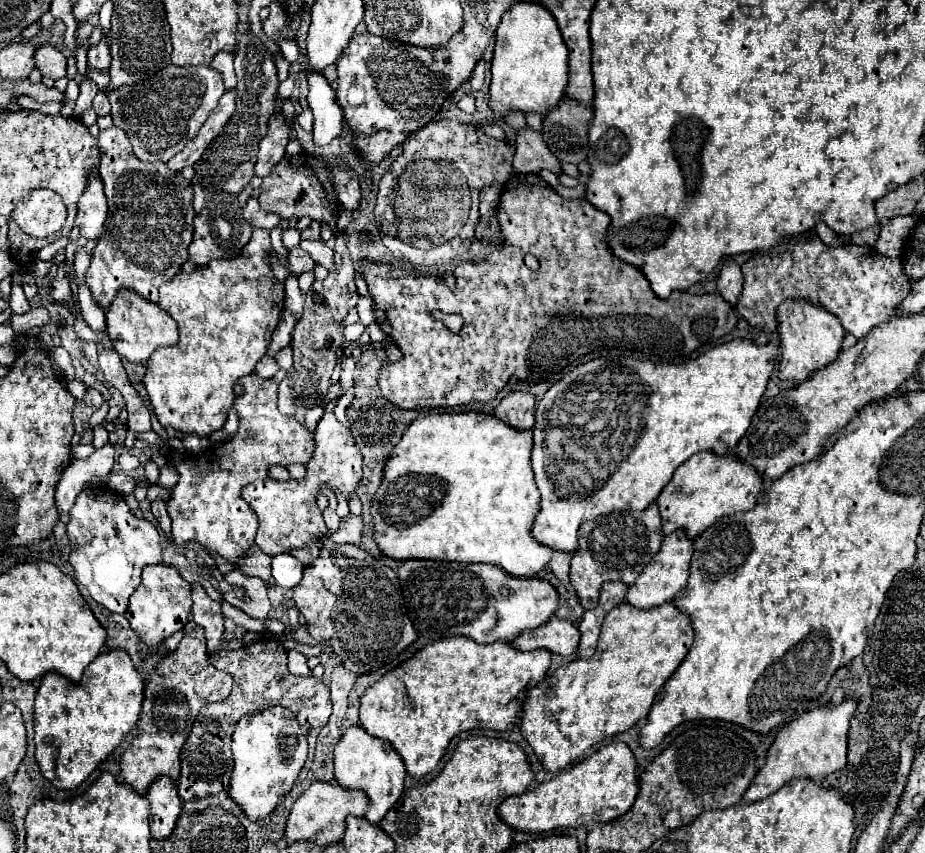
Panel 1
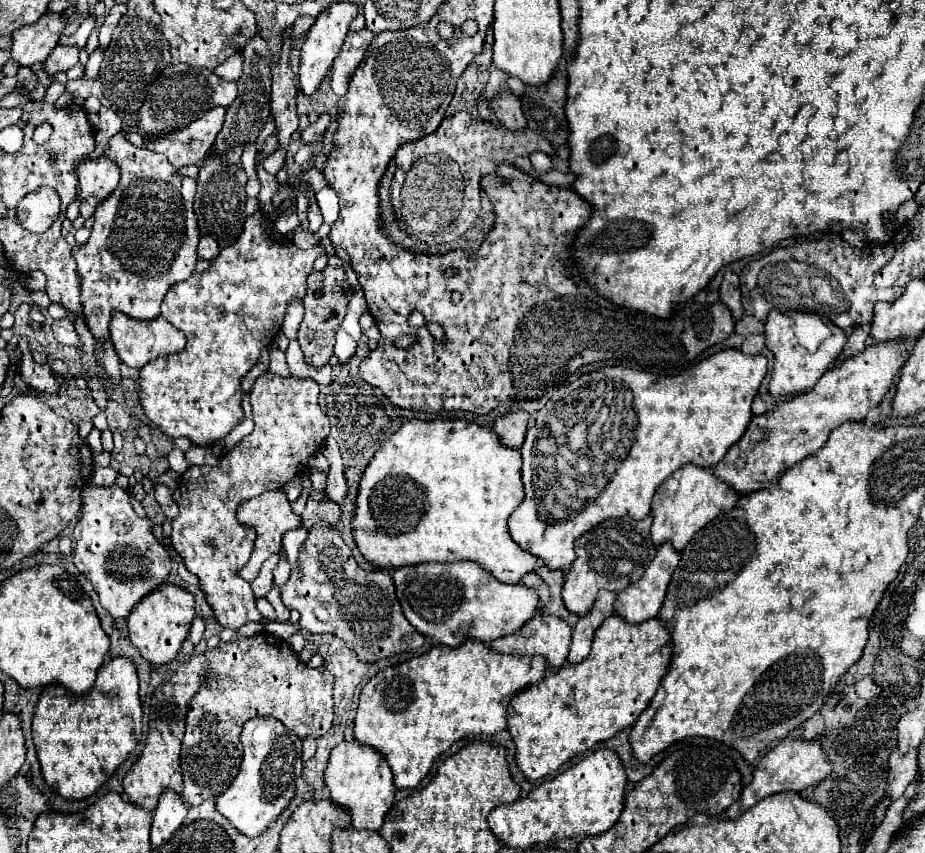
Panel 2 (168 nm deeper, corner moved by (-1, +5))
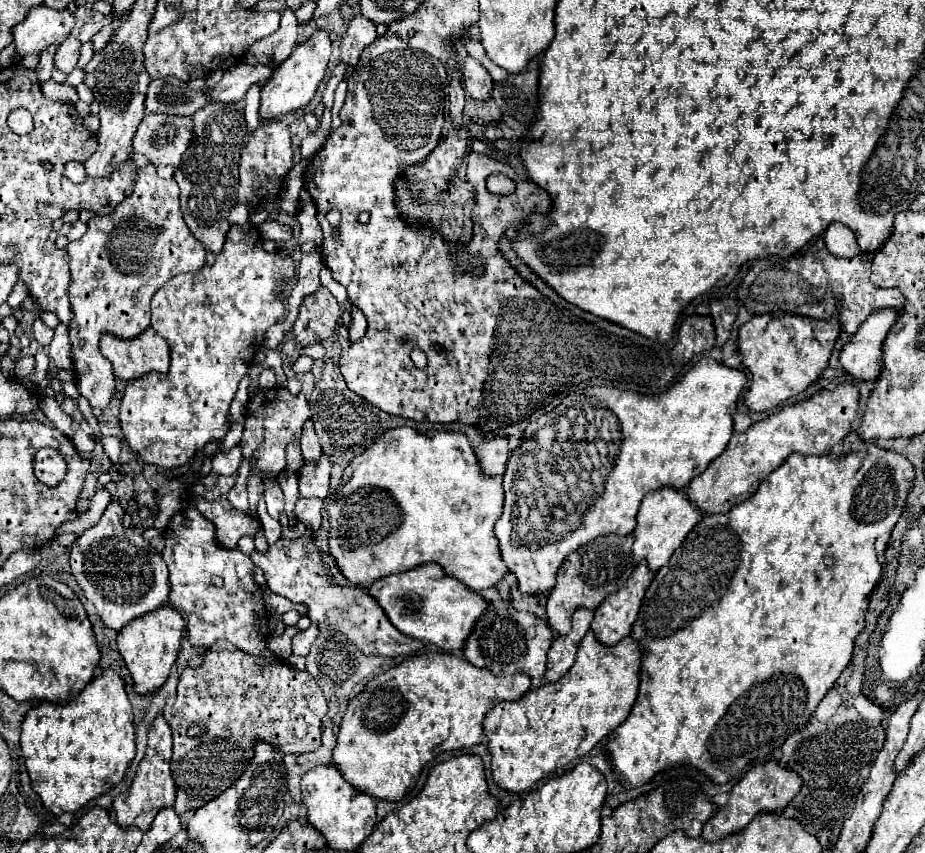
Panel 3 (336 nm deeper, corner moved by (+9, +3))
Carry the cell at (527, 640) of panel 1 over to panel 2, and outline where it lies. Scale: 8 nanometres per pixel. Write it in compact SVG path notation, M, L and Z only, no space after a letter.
M534 615L516 633L504 635L490 643L496 653L540 655L550 665L562 667L570 649L572 629L554 615Z

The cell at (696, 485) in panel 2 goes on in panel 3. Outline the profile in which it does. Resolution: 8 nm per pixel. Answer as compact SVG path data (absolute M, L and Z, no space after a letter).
M660 487L652 493L648 493L642 499L642 507L638 511L638 525L634 529L636 541L632 547L632 561L648 561L648 567L652 571L658 571L660 567L664 567L672 553L680 547L680 543L686 539L686 535L694 529L694 525L702 519L704 513L700 513L700 509L696 509L690 501L688 495L684 491L672 489L672 487Z

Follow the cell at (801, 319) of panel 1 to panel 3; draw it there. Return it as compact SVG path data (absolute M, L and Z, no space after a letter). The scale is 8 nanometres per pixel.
M764 313L754 315L740 327L738 349L744 355L744 365L752 373L750 389L744 403L750 411L772 411L782 401L802 393L826 369L840 325L836 321L818 321L802 315L790 315L790 325Z

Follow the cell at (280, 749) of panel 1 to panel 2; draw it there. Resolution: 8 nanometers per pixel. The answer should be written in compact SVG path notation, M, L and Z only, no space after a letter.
M250 719L242 731L244 759L234 783L216 797L216 809L246 837L262 835L272 821L288 807L296 793L296 779L302 775L302 741L282 727L278 719Z

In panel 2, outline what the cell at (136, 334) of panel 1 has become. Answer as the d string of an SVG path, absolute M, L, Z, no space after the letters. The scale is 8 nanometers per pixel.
M122 313L112 315L110 341L118 353L118 359L134 369L142 369L148 361L154 361L158 357L180 353L186 345L186 337L182 335L182 331L178 331L170 323L166 323L166 319L156 317L150 323L138 323L138 321L128 319L128 315L122 315Z

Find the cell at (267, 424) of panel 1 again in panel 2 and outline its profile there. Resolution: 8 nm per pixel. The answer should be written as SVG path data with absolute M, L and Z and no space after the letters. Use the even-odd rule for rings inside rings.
M264 371L250 393L252 413L254 413L254 431L244 437L236 447L228 451L218 463L218 467L190 467L180 477L180 515L172 519L172 545L176 553L182 557L186 569L194 573L200 581L200 591L206 595L206 601L210 603L216 621L222 627L228 627L232 631L238 631L244 623L258 623L262 619L260 611L256 609L256 597L252 593L252 587L248 581L244 581L238 571L248 563L252 551L254 551L254 531L246 531L244 527L238 527L234 523L234 511L236 507L256 495L262 495L272 489L284 487L284 483L296 475L300 475L308 467L308 459L312 453L320 451L324 439L330 433L328 417L318 405L318 383L314 379L298 379L298 377L280 377L270 371ZM228 473L228 477L226 477ZM206 541L216 541L214 547L208 547Z

